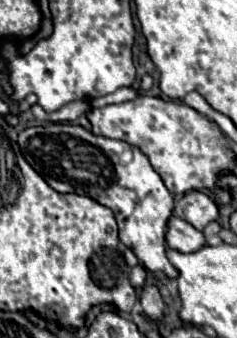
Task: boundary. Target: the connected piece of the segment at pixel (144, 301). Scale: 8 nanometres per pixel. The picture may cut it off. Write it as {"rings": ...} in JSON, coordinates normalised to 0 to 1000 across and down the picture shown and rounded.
{"rings":[[[612,843],[603,849],[603,867],[595,867],[595,908],[612,920],[612,932],[629,944],[679,944],[688,938],[688,914],[696,914],[696,896],[679,885],[679,867],[654,843]]]}

